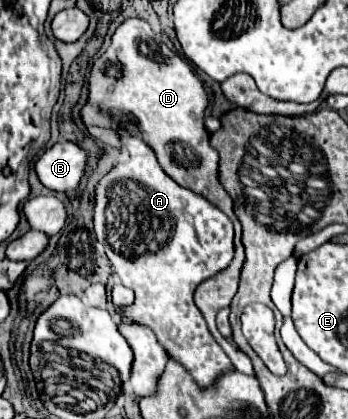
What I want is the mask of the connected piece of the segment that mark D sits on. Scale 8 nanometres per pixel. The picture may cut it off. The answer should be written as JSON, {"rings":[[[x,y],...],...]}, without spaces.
{"rings":[[[132,18],[116,30],[106,54],[94,60],[90,72],[90,98],[82,108],[82,120],[86,126],[118,126],[126,134],[142,138],[156,152],[162,170],[172,180],[214,202],[234,222],[236,256],[230,270],[224,270],[218,278],[202,282],[194,294],[194,302],[200,306],[208,328],[214,330],[218,310],[230,306],[234,294],[238,292],[246,254],[240,240],[240,222],[232,210],[234,202],[218,180],[218,152],[210,146],[210,132],[204,126],[204,112],[206,88],[192,66],[174,50],[154,40],[148,22]]]}

